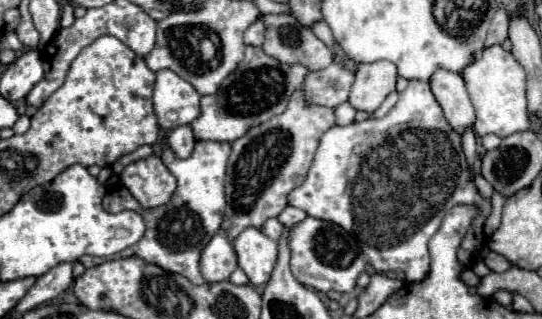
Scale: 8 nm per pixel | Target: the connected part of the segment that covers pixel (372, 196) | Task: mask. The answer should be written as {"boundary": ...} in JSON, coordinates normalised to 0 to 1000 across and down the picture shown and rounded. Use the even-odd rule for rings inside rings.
{"boundary":[[[758,251],[744,295],[740,320],[699,376],[614,395],[600,414],[581,502],[592,502],[592,514],[622,514],[622,489],[651,489],[651,527],[644,527],[651,740],[696,853],[744,846],[751,884],[773,884],[792,853],[788,759],[810,721],[817,677],[843,639],[876,646],[884,665],[847,777],[851,828],[869,828],[873,790],[895,765],[891,696],[906,665],[906,633],[891,621],[865,564],[851,426],[828,401],[792,263]],[[744,295],[751,295],[747,313]]]}

